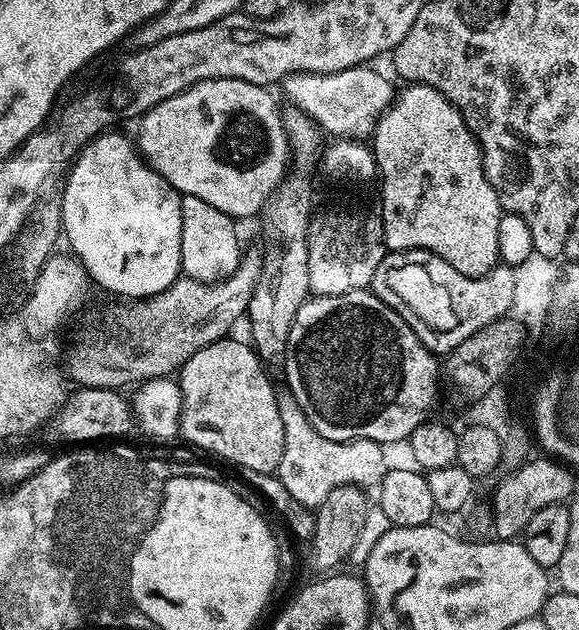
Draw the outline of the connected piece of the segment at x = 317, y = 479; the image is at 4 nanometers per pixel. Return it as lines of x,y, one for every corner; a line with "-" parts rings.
284,391
277,396
278,415
282,415
282,431
284,432
284,446
282,447
282,463
278,476
282,487
298,499
307,509
317,510
334,491
343,485
357,485
365,491
375,490
388,474
389,462
384,462
385,446
373,439
370,441
346,441
333,439
321,430
315,429
306,419
302,407
292,397
291,392

